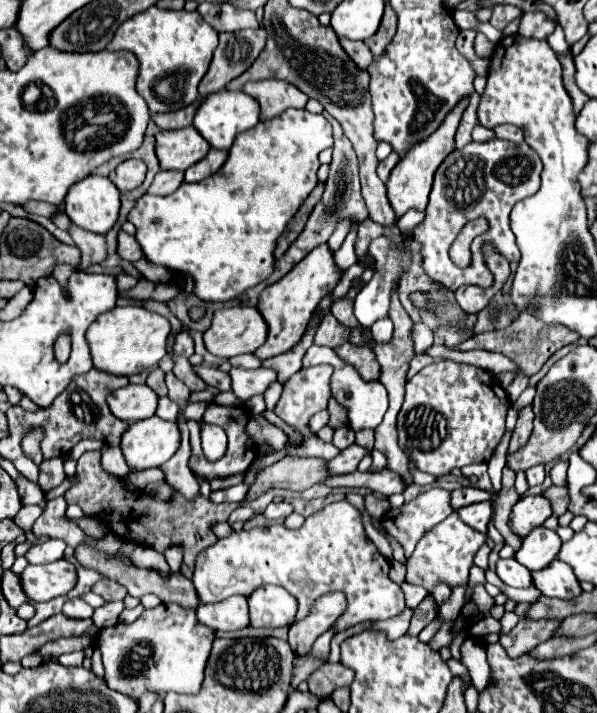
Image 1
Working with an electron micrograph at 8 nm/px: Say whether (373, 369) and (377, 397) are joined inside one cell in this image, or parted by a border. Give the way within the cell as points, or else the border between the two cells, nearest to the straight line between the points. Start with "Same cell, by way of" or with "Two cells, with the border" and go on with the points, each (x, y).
Two cells, with the border (335, 349), (337, 356), (351, 364), (365, 380), (378, 380)

